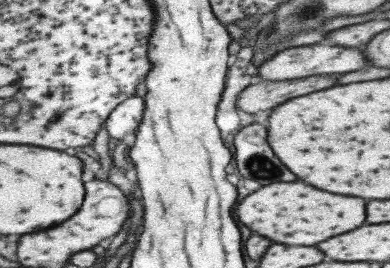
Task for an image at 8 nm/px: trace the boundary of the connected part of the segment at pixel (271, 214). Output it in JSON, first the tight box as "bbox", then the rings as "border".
{"bbox":[236,182,364,246],"border":[[[274,182],[248,194],[236,206],[236,218],[258,236],[288,246],[314,246],[364,224],[364,200],[328,194],[302,182]]]}

